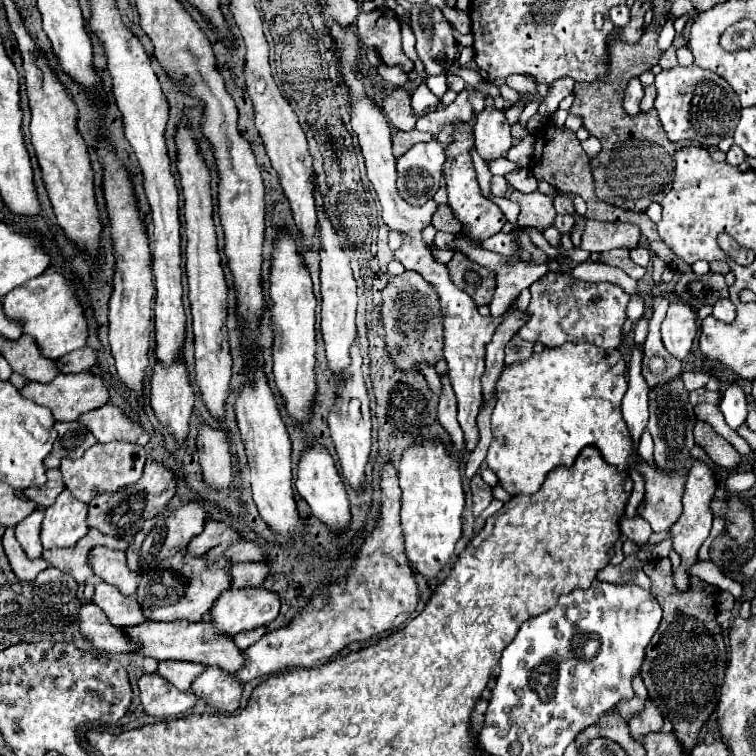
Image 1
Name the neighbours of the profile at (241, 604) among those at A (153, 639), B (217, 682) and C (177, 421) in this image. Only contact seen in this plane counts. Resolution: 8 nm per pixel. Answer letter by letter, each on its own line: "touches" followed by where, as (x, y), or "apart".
A: touches (217, 633)
B: apart
C: apart

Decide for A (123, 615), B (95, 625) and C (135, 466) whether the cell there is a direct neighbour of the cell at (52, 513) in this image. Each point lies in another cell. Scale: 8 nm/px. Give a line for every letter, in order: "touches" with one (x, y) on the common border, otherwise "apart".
A: apart
B: apart
C: touches (75, 496)

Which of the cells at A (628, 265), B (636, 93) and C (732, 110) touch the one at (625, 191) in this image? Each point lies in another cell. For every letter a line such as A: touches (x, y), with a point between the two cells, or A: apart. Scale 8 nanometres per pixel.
A: apart
B: touches (623, 97)
C: touches (663, 127)

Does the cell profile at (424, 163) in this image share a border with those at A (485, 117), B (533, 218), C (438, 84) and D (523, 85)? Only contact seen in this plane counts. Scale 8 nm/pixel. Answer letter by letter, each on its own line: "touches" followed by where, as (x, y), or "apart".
A: apart
B: apart
C: apart
D: apart

